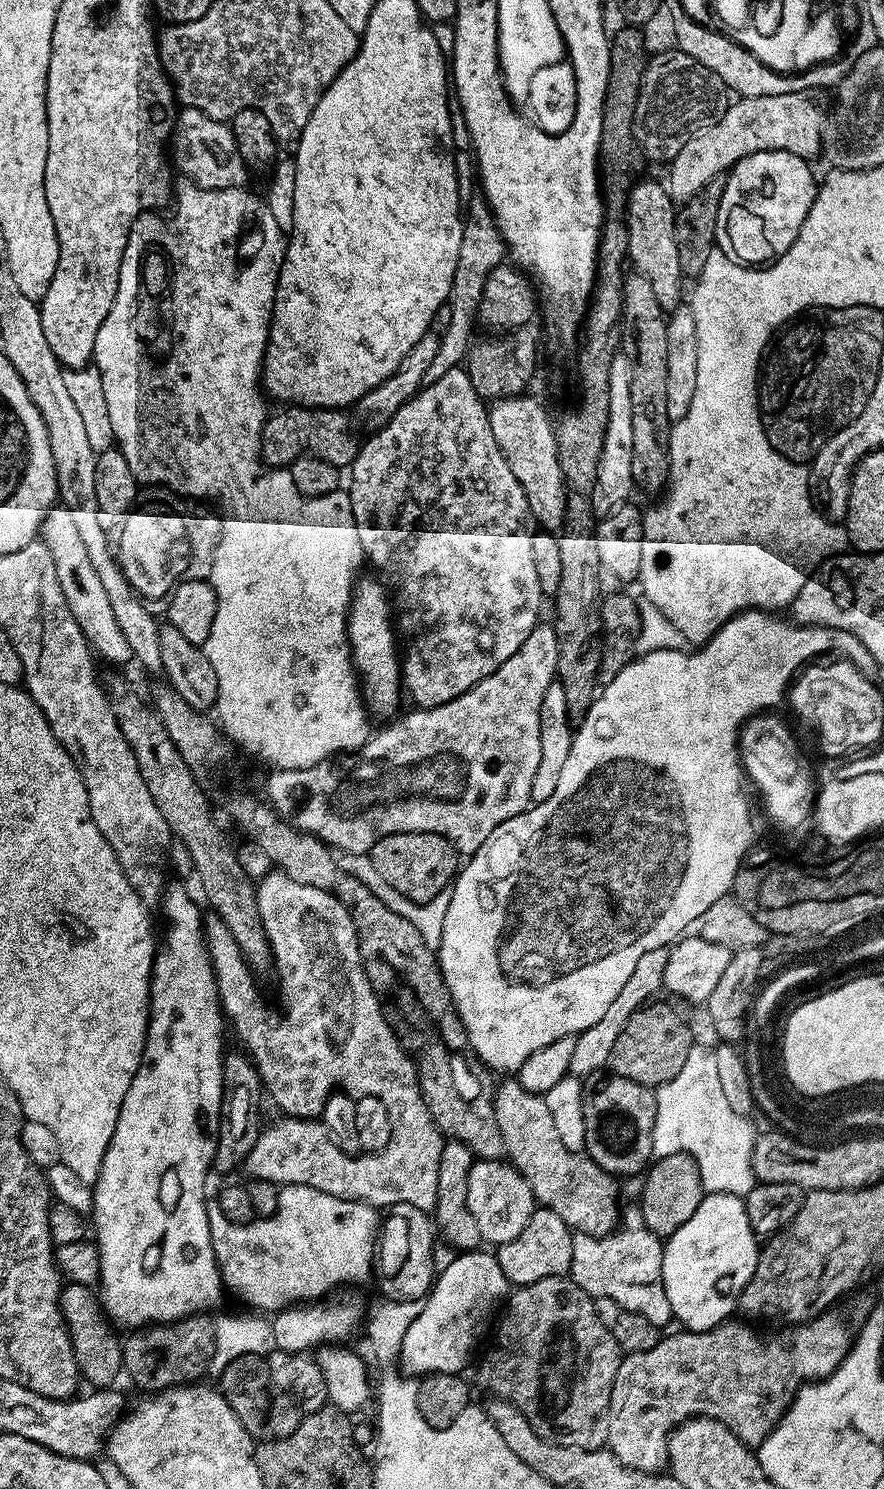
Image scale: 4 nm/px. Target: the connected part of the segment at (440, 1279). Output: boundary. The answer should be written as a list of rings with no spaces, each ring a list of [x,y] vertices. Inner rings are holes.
[[[461,1251],[454,1258],[454,1262],[435,1277],[426,1299],[420,1305],[420,1312],[414,1318],[414,1322],[408,1324],[406,1334],[402,1338],[398,1364],[405,1373],[416,1378],[423,1378],[433,1372],[460,1374],[465,1371],[463,1368],[467,1366],[472,1351],[479,1346],[480,1339],[483,1338],[484,1331],[488,1328],[488,1323],[490,1323],[490,1328],[494,1317],[501,1311],[502,1305],[510,1292],[506,1274],[502,1274],[502,1266],[498,1266],[495,1255],[491,1251],[480,1251]]]

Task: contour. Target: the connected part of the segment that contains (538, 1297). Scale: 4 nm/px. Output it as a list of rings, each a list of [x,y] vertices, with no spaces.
[[[567,1275],[551,1276],[550,1278],[542,1278],[533,1284],[519,1285],[507,1297],[499,1320],[495,1325],[495,1328],[497,1327],[496,1341],[493,1342],[492,1349],[485,1354],[484,1361],[480,1364],[481,1386],[489,1388],[493,1397],[508,1400],[514,1404],[516,1409],[526,1418],[526,1422],[530,1422],[530,1426],[534,1426],[537,1434],[549,1440],[550,1443],[561,1444],[567,1448],[581,1448],[587,1452],[603,1449],[608,1442],[608,1407],[610,1406],[610,1394],[614,1390],[614,1378],[618,1374],[618,1366],[622,1359],[622,1349],[620,1343],[610,1334],[610,1330],[606,1330],[606,1326],[602,1326],[596,1313],[595,1299],[588,1296],[586,1290],[582,1290],[582,1286],[575,1284]]]

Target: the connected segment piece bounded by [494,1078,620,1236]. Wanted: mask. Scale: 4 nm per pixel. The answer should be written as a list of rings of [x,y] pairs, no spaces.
[[[519,1079],[505,1080],[508,1081],[494,1092],[504,1151],[526,1182],[530,1182],[537,1205],[554,1210],[573,1233],[610,1235],[620,1220],[620,1192],[613,1173],[599,1168],[587,1155],[566,1150],[543,1095],[526,1091]]]

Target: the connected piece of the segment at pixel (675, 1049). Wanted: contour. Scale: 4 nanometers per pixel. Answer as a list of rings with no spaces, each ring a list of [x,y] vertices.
[[[649,1003],[640,1008],[626,1022],[626,1030],[618,1034],[618,1042],[614,1042],[614,1050],[610,1050],[606,1068],[611,1075],[630,1078],[630,1082],[645,1084],[655,1089],[661,1084],[670,1082],[682,1066],[686,1066],[686,1054],[690,1054],[694,1037],[684,1020],[668,1004]]]

